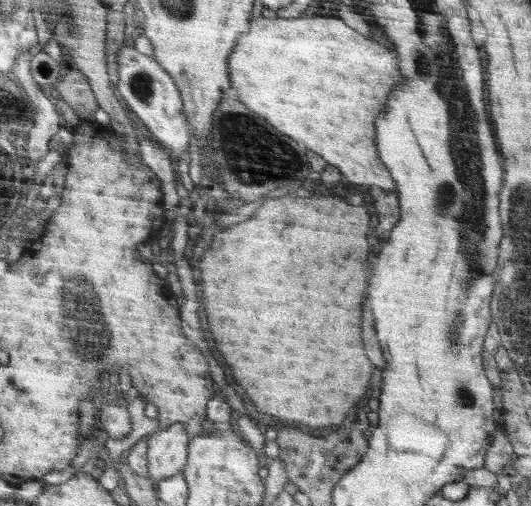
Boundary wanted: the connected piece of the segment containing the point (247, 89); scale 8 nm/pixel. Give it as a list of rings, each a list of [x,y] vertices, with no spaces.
[[[315,16],[307,17],[295,17],[292,19],[285,19],[281,17],[267,18],[258,17],[254,18],[250,24],[251,30],[241,36],[237,41],[235,47],[233,47],[232,54],[228,56],[228,70],[229,76],[233,76],[232,90],[233,96],[237,100],[241,100],[251,112],[255,112],[257,116],[263,116],[271,126],[275,126],[279,132],[291,136],[293,140],[299,140],[303,142],[309,150],[313,150],[315,154],[319,154],[321,158],[325,158],[328,164],[337,167],[344,180],[349,180],[353,184],[367,184],[367,186],[379,186],[383,190],[393,190],[395,188],[395,182],[391,178],[391,174],[387,172],[387,168],[381,164],[379,156],[377,156],[377,148],[373,146],[375,142],[375,128],[373,128],[373,122],[375,122],[375,116],[383,110],[385,102],[387,102],[387,94],[389,90],[401,82],[399,78],[399,72],[397,72],[397,58],[393,52],[389,52],[387,48],[383,48],[381,44],[361,36],[357,30],[345,26],[345,22],[340,17],[325,17],[325,16]]]

